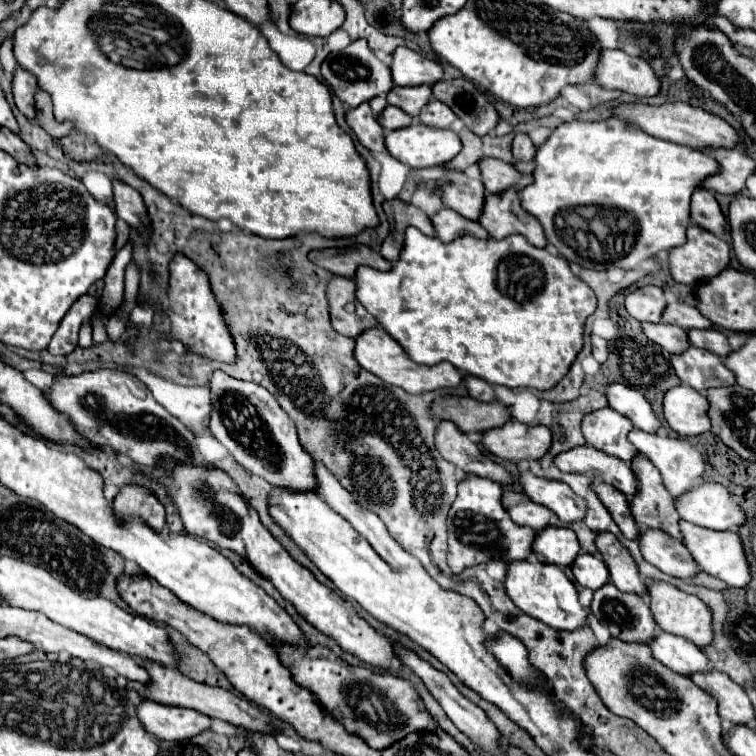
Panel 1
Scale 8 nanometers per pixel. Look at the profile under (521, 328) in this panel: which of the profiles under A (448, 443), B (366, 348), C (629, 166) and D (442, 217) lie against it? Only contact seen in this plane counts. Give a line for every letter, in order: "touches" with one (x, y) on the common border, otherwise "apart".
A: apart
B: touches (417, 361)
C: touches (564, 257)
D: touches (460, 236)

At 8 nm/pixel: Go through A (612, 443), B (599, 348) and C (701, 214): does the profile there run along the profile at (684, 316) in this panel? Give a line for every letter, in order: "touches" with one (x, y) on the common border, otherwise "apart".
A: apart
B: apart
C: apart

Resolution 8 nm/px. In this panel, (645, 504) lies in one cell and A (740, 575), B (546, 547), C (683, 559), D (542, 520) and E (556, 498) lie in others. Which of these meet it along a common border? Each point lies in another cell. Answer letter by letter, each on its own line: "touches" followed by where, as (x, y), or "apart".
A: touches (680, 529)
B: apart
C: touches (664, 532)
D: apart
E: apart

